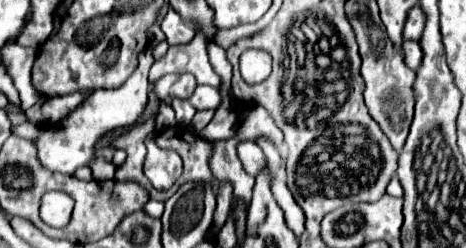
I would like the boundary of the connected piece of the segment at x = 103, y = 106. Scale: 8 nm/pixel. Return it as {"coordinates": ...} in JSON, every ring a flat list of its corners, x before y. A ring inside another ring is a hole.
{"coordinates":[[144,49,144,53,138,57,140,65,132,73,132,77,122,85,112,91,108,89,98,89,94,91,78,109,74,109,64,121,60,131,44,131,38,141,38,159,40,163,50,169,52,172,71,173,73,174,78,167,88,165,88,161,94,157,94,145,96,141,114,131,116,127,124,125,134,125,136,119,142,115,146,99,148,99,148,71,150,65,154,63,152,59,152,49]]}

